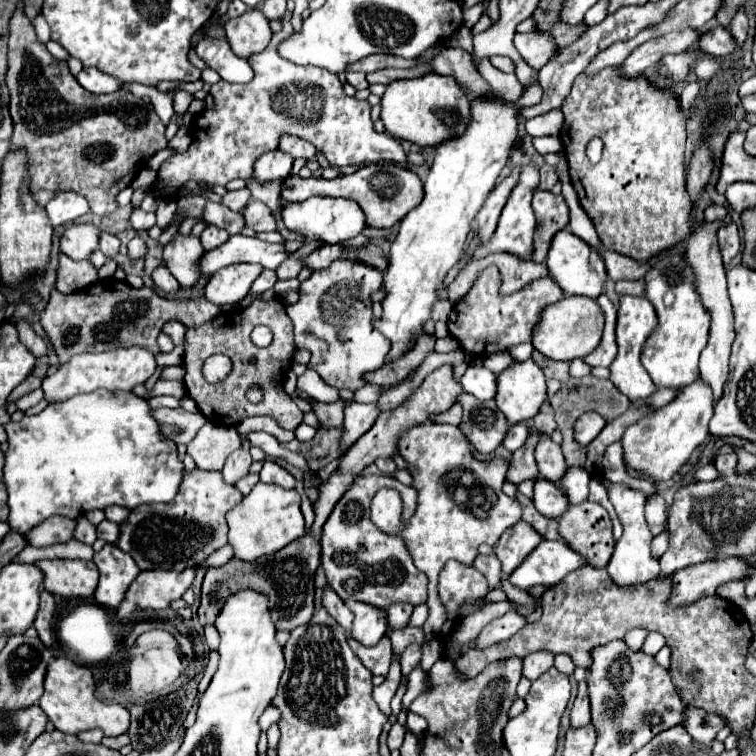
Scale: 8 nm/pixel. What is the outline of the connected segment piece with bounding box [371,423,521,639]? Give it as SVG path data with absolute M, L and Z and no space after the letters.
M415 425L401 437L401 457L407 463L407 471L413 477L413 487L417 491L417 511L407 522L401 519L403 501L395 489L379 489L371 501L371 523L385 535L399 536L417 569L421 569L429 579L429 619L423 625L425 637L433 639L445 623L445 609L437 595L437 575L449 559L471 563L477 555L481 543L495 545L503 531L521 521L519 501L509 499L503 493L505 473L509 461L493 457L489 461L479 461L469 449L469 441L455 425Z

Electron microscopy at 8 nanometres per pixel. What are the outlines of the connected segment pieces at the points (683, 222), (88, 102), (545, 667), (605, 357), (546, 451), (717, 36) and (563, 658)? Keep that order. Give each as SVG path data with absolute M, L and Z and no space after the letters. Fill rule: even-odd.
M607 67L593 79L579 75L561 109L565 123L559 139L569 163L571 183L599 235L597 251L603 253L603 249L611 249L637 261L649 261L685 241L689 237L691 203L685 191L685 115L679 111L677 99L653 89L645 77L627 79L621 77L619 67ZM593 137L601 137L605 141L603 159L597 165L591 165L585 155L585 145Z
M21 1L15 15L11 17L7 87L11 93L9 113L15 125L15 133L11 137L11 151L25 149L27 169L31 177L29 191L41 207L45 207L55 197L55 193L69 189L81 193L89 201L89 207L95 215L109 215L117 209L117 193L129 187L133 177L137 177L137 173L141 171L141 165L145 165L157 151L169 145L165 137L165 125L151 103L135 97L125 89L109 95L93 95L83 89L69 73L67 63L57 61L47 51L47 47L37 41L33 25L29 25L29 19L21 13Z
M547 651L531 653L523 659L523 677L529 681L537 681L537 677L541 677L541 673L549 671L551 665L553 665L551 653L547 653Z
M601 295L597 299L601 311L605 313L605 329L603 329L603 337L601 337L601 343L597 345L597 349L589 355L583 357L583 361L591 367L609 367L611 361L615 359L617 355L617 345L615 345L615 319L617 319L617 311L613 307L613 303Z
M543 433L541 441L537 443L535 461L539 467L539 475L549 481L557 481L565 475L565 459L561 447L553 443L553 439L547 433Z
M715 27L707 33L703 33L697 41L697 47L703 55L709 55L709 57L723 57L727 53L733 51L735 47L735 41L729 33L729 29L725 27Z
M555 655L555 669L557 669L559 673L571 675L573 669L575 669L575 665L573 665L573 661L571 661L569 655Z

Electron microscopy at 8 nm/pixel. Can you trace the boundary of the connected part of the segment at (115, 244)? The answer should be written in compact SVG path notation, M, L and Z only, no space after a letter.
M101 233L101 239L99 239L99 249L107 255L107 257L115 257L119 253L119 247L121 247L121 241L111 235L111 233Z

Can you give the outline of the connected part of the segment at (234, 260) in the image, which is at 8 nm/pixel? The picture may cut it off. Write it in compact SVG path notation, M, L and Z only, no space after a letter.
M231 235L229 241L213 251L207 251L201 259L201 271L213 275L215 271L237 265L237 263L257 263L265 269L277 269L291 253L285 251L285 245L265 243L257 237Z

